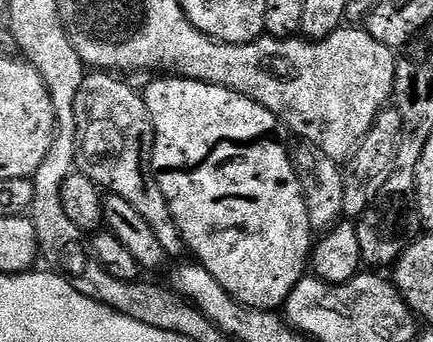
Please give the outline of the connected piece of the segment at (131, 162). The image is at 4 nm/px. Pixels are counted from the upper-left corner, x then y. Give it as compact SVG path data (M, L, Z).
M112 73L85 74L74 105L76 167L80 174L92 179L98 188L122 197L131 206L150 225L165 256L185 254L186 244L174 221L174 213L170 213L170 205L156 183L156 176L152 174L152 119L148 115L148 106L144 104L144 96L139 90L135 91L130 84L123 83L120 79L123 78Z

